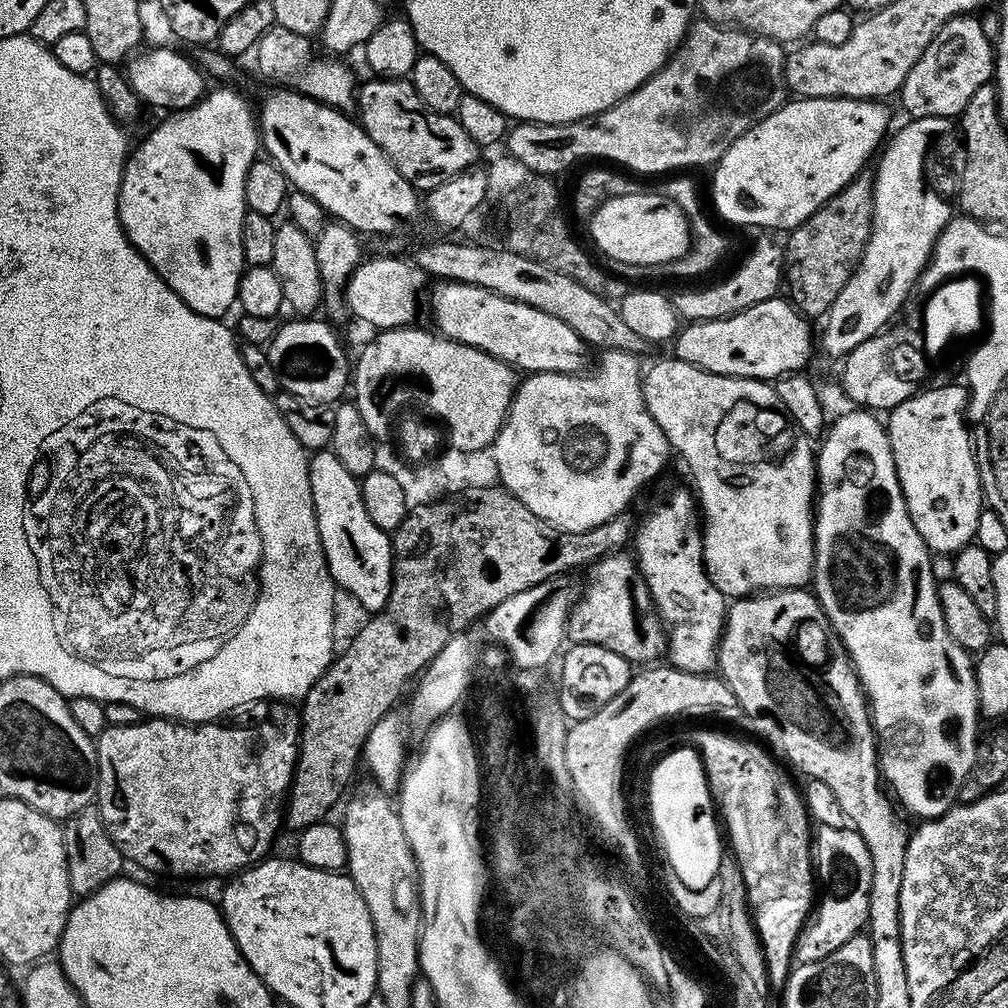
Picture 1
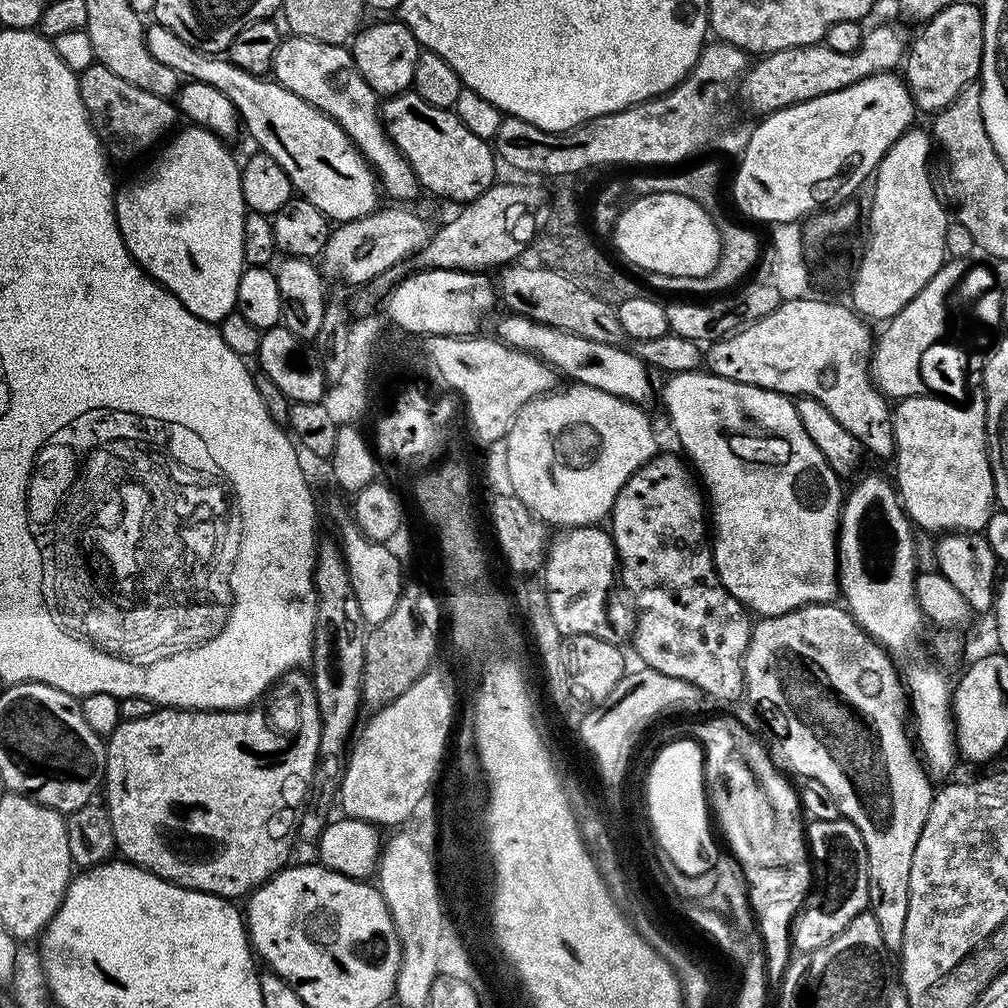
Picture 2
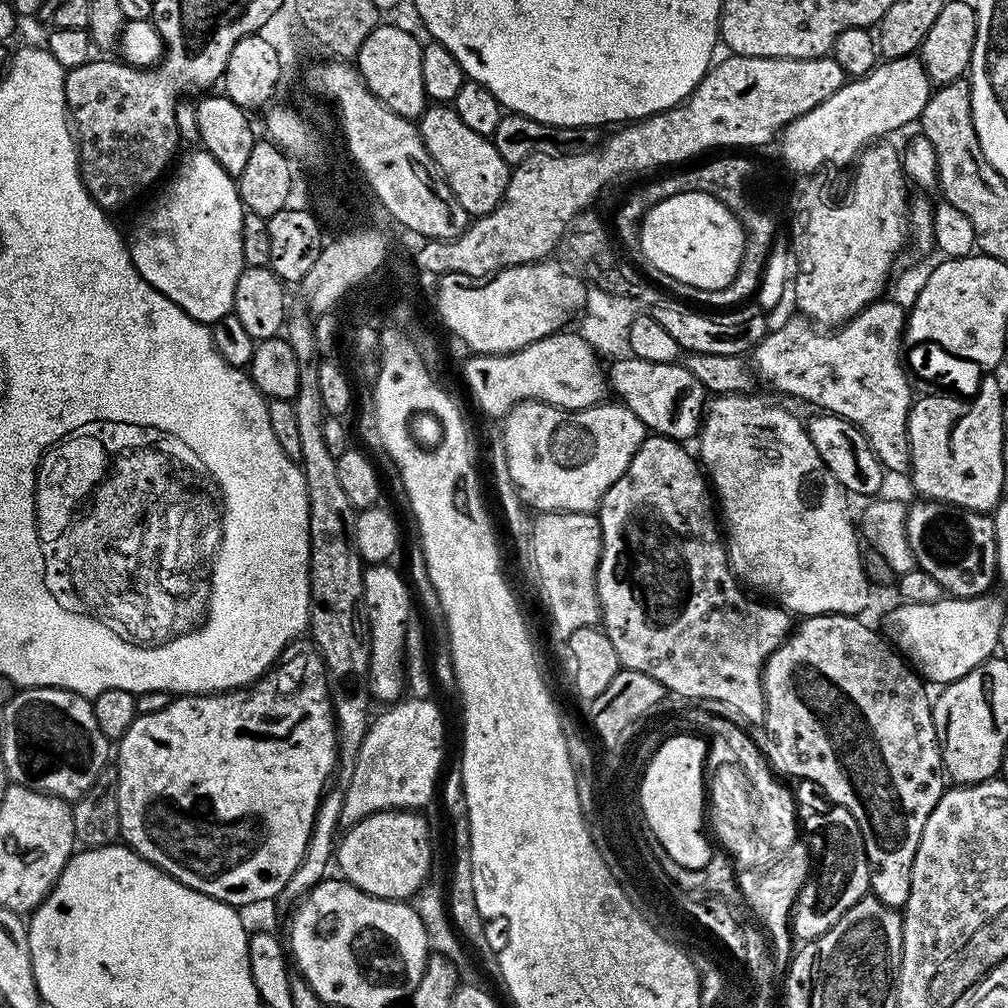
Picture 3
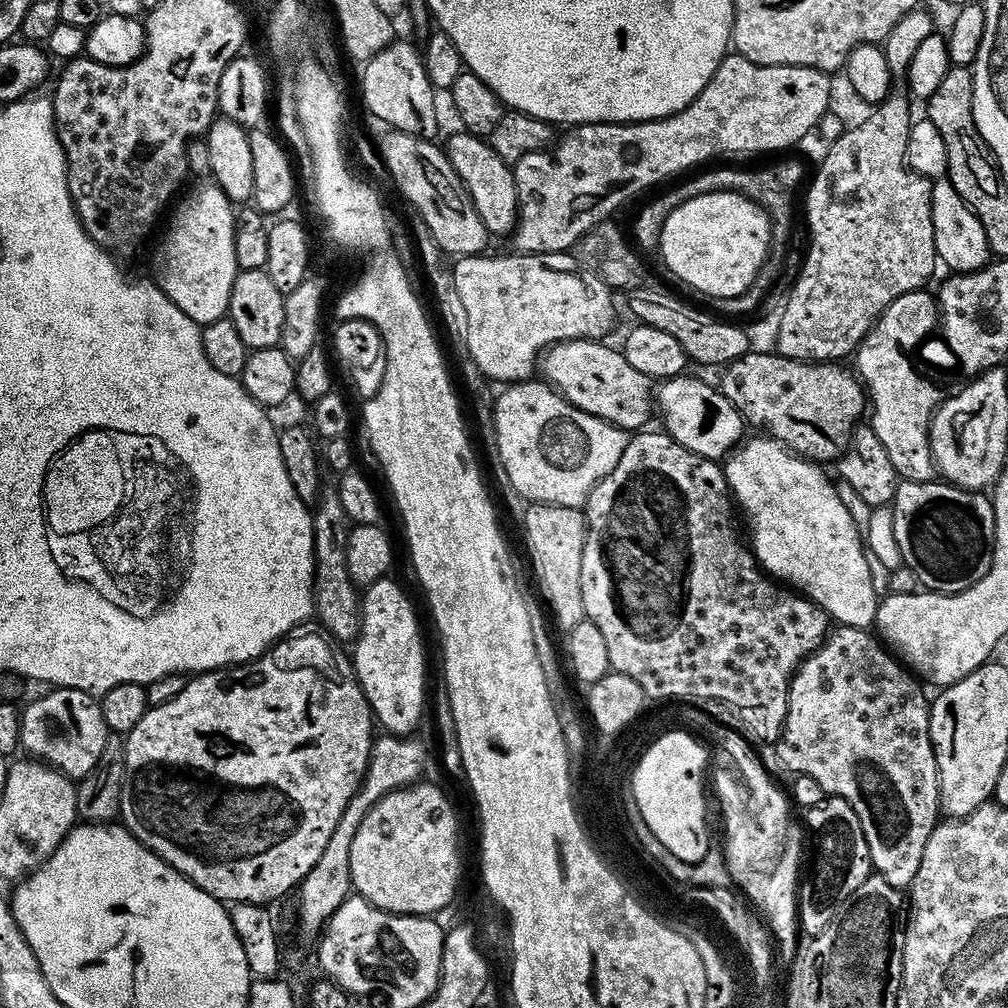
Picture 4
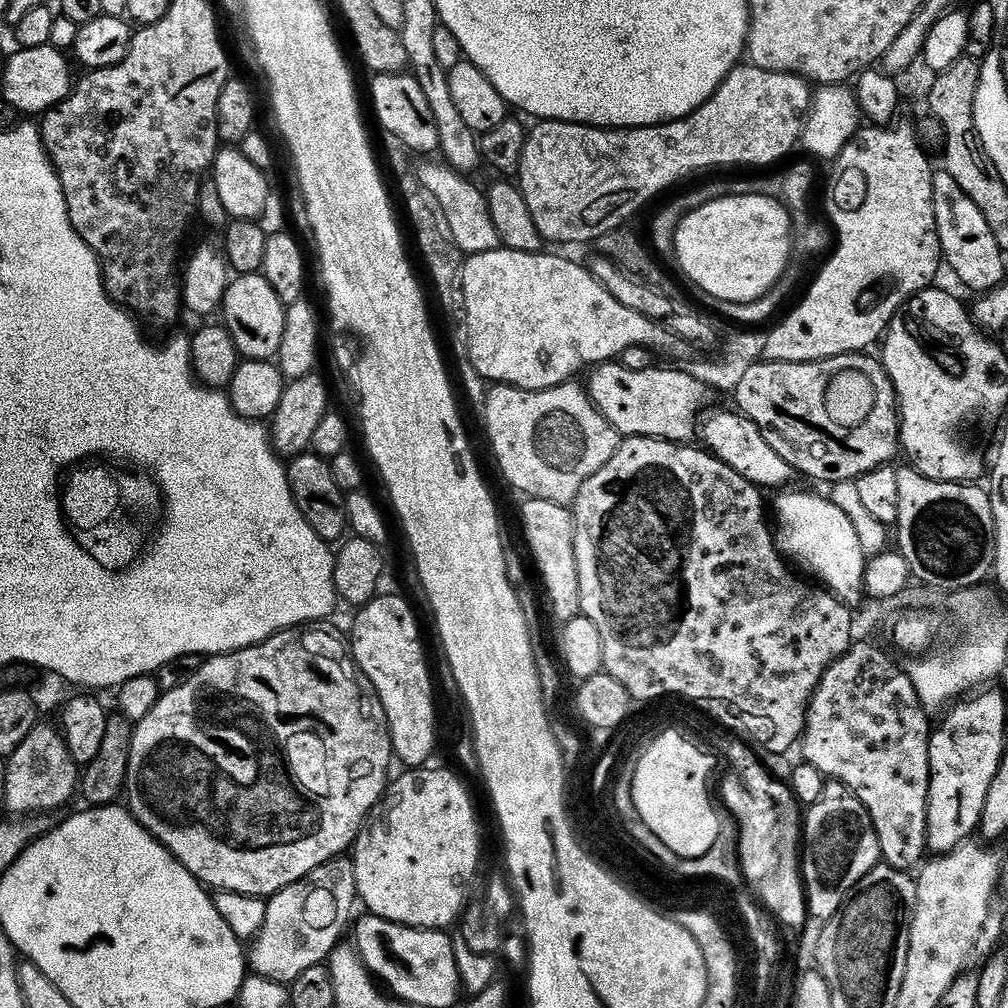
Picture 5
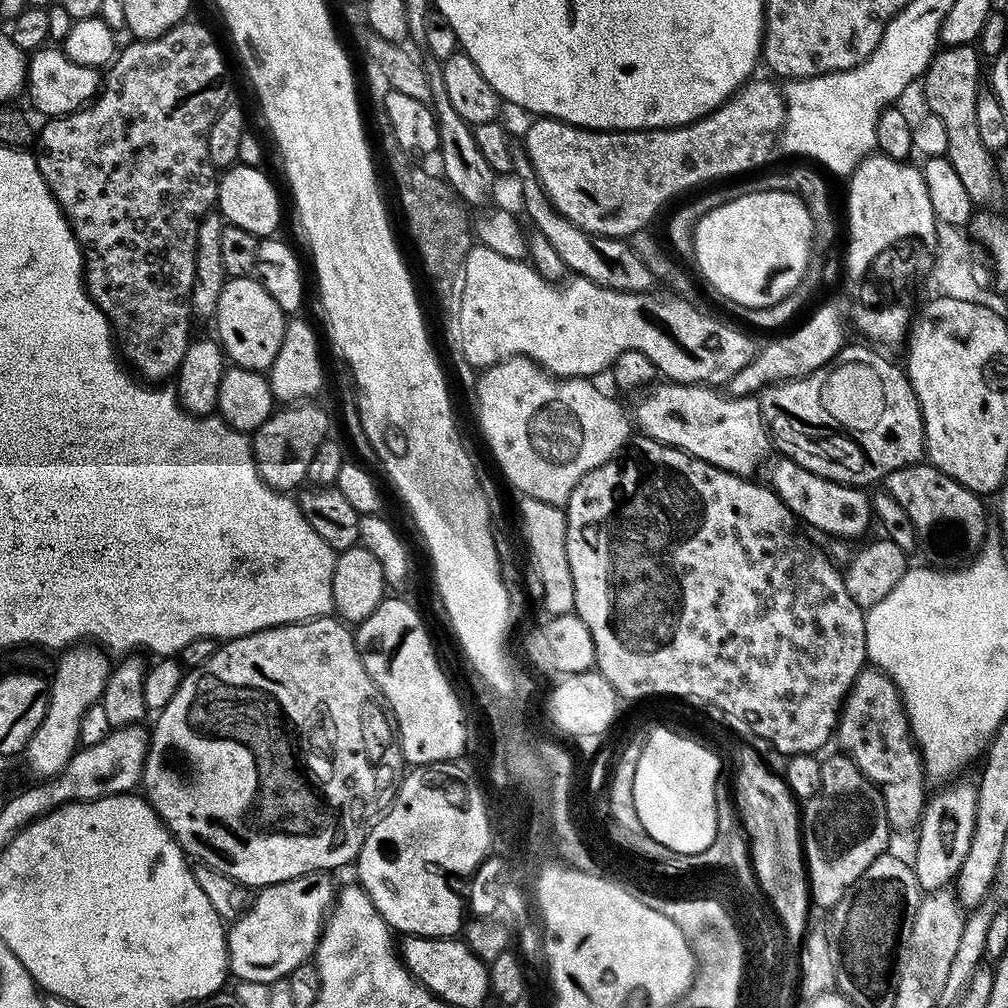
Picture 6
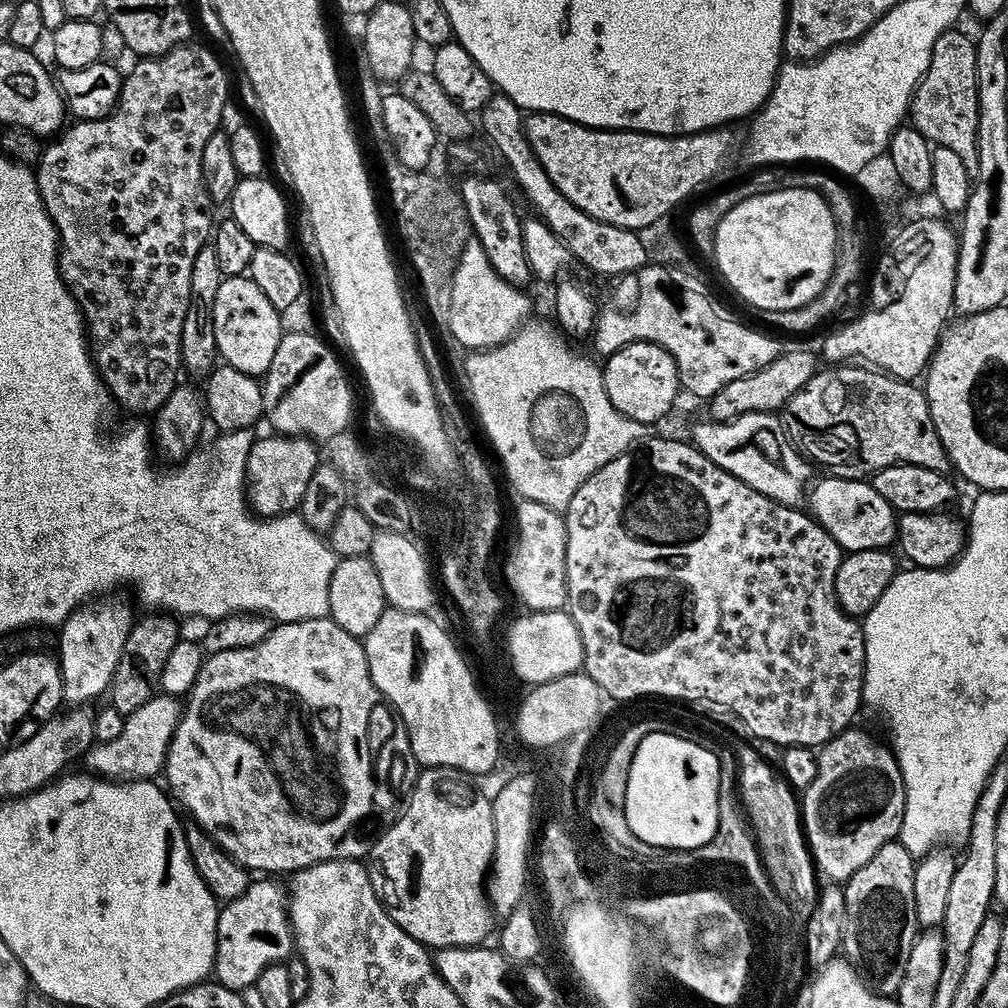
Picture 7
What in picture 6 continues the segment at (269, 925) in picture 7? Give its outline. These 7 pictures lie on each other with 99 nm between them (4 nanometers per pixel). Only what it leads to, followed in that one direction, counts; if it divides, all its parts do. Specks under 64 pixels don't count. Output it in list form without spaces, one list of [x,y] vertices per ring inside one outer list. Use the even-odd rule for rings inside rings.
[[[311,872],[298,878],[290,878],[286,882],[267,884],[253,895],[252,905],[231,921],[227,929],[228,966],[231,975],[237,981],[262,982],[272,984],[289,976],[298,966],[309,963],[313,959],[316,944],[320,940],[320,932],[324,921],[336,899],[338,884],[332,881],[332,872]]]

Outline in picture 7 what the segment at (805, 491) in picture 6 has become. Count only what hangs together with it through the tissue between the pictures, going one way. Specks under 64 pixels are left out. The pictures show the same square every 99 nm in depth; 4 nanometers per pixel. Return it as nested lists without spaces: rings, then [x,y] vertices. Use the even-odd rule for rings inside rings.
[[[824,474],[824,477],[820,481],[818,480],[811,485],[806,496],[807,503],[809,505],[812,503],[812,508],[810,507],[811,515],[830,534],[830,538],[834,538],[834,542],[840,544],[845,553],[888,548],[896,540],[898,513],[895,508],[890,506],[890,502],[886,502],[886,498],[882,498],[882,494],[878,494],[878,490],[874,490],[871,482],[867,479],[847,480],[831,474]]]

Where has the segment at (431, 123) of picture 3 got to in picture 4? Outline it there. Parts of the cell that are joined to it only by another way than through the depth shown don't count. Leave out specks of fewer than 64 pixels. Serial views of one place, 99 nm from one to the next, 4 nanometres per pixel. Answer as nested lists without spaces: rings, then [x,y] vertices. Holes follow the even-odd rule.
[[[456,130],[449,138],[446,151],[449,162],[454,166],[458,178],[462,178],[474,202],[474,210],[478,210],[478,218],[482,218],[482,226],[486,226],[486,230],[493,237],[511,237],[516,230],[516,221],[520,219],[520,203],[516,179],[512,173],[513,165],[502,162],[502,158],[494,154],[487,139],[463,130]]]

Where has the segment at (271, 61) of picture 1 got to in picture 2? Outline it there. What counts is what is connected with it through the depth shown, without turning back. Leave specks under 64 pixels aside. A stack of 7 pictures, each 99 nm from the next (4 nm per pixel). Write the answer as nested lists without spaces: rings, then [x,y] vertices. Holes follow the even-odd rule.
[[[289,35],[276,45],[271,75],[283,88],[298,94],[298,98],[310,102],[310,106],[322,110],[332,120],[337,120],[356,143],[357,150],[372,165],[383,195],[385,192],[393,196],[396,202],[412,202],[416,195],[421,195],[422,189],[410,162],[406,162],[384,130],[376,91],[368,85],[366,78],[362,78],[362,74],[358,74],[352,53],[345,45]]]

